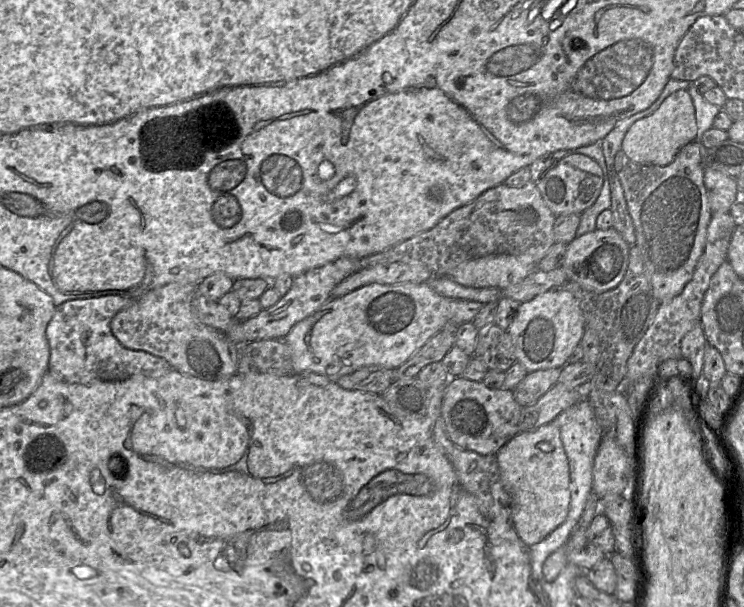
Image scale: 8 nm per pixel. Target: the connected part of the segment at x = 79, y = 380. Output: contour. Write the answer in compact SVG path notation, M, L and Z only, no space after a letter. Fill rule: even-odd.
M107 295L58 304L46 329L50 349L49 374L67 383L87 385L100 381L160 376L174 370L165 359L126 348L113 335L111 320L135 300L121 295Z

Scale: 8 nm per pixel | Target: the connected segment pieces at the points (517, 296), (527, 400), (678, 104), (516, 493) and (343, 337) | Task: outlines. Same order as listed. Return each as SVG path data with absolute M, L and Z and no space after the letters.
M561 267L548 272L534 270L519 283L503 289L501 295L523 303L551 289L560 288L567 281Z
M558 368L528 373L513 390L515 401L522 408L536 403L558 382L560 373Z
M681 89L670 94L653 114L639 119L629 128L622 142L622 151L634 163L666 166L681 148L695 140L696 135L695 107L687 89Z
M553 422L519 433L496 453L500 477L509 498L511 522L528 548L541 542L567 518L570 470L560 430Z
M427 282L421 284L401 283L401 284L379 284L372 283L362 286L346 295L331 298L319 310L298 322L283 339L292 352L293 373L315 373L326 376L331 382L337 381L341 376L350 374L365 366L379 366L386 369L396 369L411 358L430 338L442 331L445 326L455 324L460 326L463 323L472 322L481 310L483 304L480 302L449 298L437 294Z

